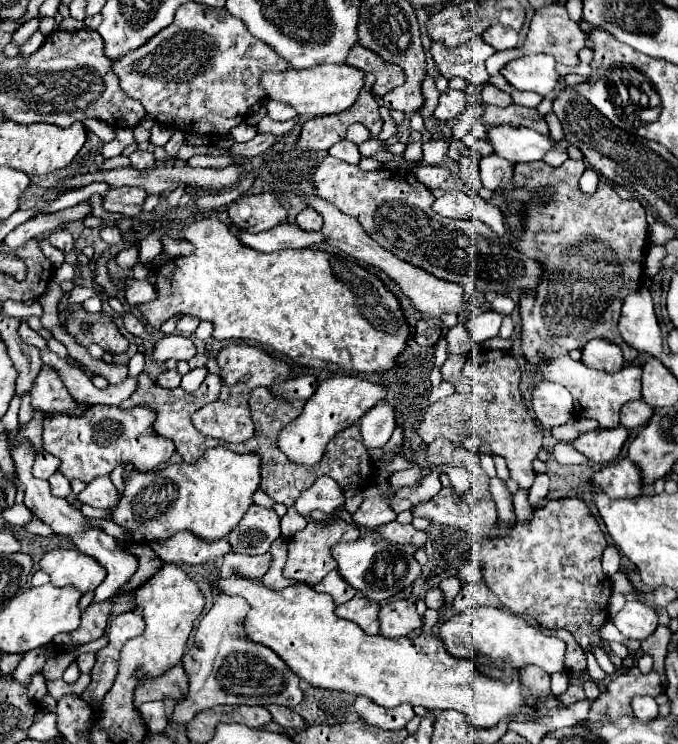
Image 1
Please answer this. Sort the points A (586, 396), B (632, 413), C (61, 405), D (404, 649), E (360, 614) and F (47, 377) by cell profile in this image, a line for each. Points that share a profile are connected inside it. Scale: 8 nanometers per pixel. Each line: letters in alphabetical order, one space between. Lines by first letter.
A
B
C F
D
E

